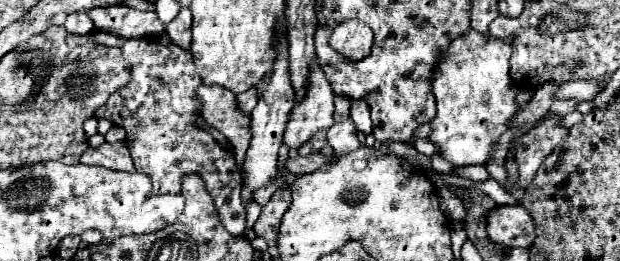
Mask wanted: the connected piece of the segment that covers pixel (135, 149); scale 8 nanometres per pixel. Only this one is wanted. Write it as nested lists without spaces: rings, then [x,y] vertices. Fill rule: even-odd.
[[[94,33],[96,45],[106,47],[120,47],[124,51],[124,59],[134,65],[132,71],[132,83],[130,87],[124,87],[110,95],[108,101],[94,111],[94,119],[106,119],[122,129],[126,129],[126,145],[134,159],[134,165],[140,173],[146,173],[152,181],[154,193],[178,193],[182,187],[182,179],[186,173],[198,173],[204,181],[206,191],[212,195],[220,223],[236,235],[242,235],[246,231],[246,209],[242,207],[240,199],[240,183],[242,175],[238,175],[238,167],[232,153],[226,153],[206,131],[198,129],[192,119],[198,113],[198,99],[194,97],[194,89],[202,83],[200,77],[194,71],[194,63],[190,53],[184,53],[184,49],[178,49],[174,43],[160,45],[156,39],[124,39],[114,37],[108,33]]]

